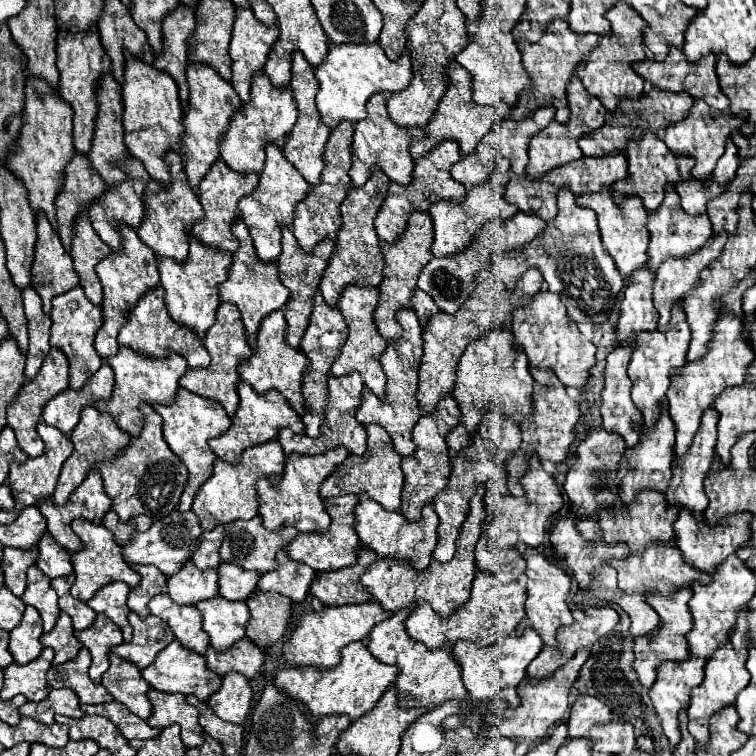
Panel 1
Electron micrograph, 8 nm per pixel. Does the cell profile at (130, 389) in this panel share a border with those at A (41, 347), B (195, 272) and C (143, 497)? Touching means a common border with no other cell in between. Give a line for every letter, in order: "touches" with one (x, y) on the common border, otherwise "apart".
A: apart
B: apart
C: touches (143, 416)

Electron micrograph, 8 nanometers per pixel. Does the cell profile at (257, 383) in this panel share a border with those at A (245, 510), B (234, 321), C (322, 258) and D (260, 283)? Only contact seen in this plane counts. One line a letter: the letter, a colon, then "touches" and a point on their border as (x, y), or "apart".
A: apart
B: touches (241, 363)
C: touches (286, 333)
D: touches (260, 325)

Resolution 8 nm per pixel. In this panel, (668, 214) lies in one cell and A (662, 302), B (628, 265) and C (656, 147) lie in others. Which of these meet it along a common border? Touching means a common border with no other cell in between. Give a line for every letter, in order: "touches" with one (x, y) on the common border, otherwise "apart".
A: touches (686, 256)
B: touches (649, 238)
C: touches (662, 200)

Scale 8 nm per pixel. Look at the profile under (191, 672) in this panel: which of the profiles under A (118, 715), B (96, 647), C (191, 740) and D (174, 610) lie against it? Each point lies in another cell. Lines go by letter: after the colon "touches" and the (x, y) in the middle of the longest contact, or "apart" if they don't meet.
A: apart
B: apart
C: touches (168, 692)
D: touches (188, 648)

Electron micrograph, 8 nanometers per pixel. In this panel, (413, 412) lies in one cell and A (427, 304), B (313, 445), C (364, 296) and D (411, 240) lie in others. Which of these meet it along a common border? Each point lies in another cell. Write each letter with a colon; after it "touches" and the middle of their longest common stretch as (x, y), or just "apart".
A: touches (417, 318)
B: touches (358, 408)
C: touches (386, 378)
D: touches (399, 323)

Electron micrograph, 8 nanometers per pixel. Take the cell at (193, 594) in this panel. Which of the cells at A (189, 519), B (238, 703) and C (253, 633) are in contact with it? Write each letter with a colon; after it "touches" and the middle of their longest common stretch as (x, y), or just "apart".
A: touches (180, 568)
B: apart
C: apart

